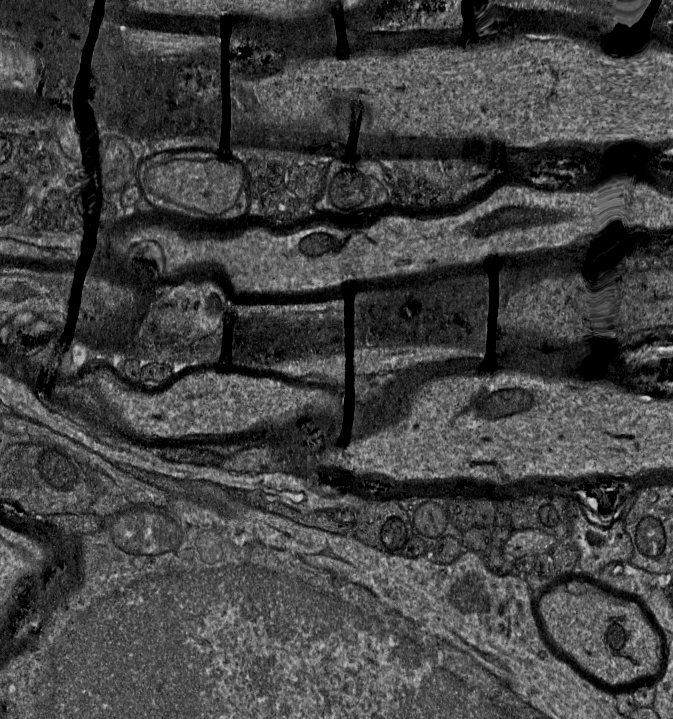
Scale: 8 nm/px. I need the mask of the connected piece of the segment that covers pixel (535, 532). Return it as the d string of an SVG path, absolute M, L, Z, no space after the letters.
M525 529L512 531L509 539L501 547L503 553L518 559L525 555L538 556L542 553L550 553L558 544L558 540L538 529Z

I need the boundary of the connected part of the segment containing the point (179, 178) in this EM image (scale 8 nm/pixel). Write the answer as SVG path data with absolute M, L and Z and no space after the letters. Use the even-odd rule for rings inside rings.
M220 156L208 161L175 160L149 168L145 185L153 194L207 215L219 215L236 203L242 187L248 190L250 178L246 166Z

